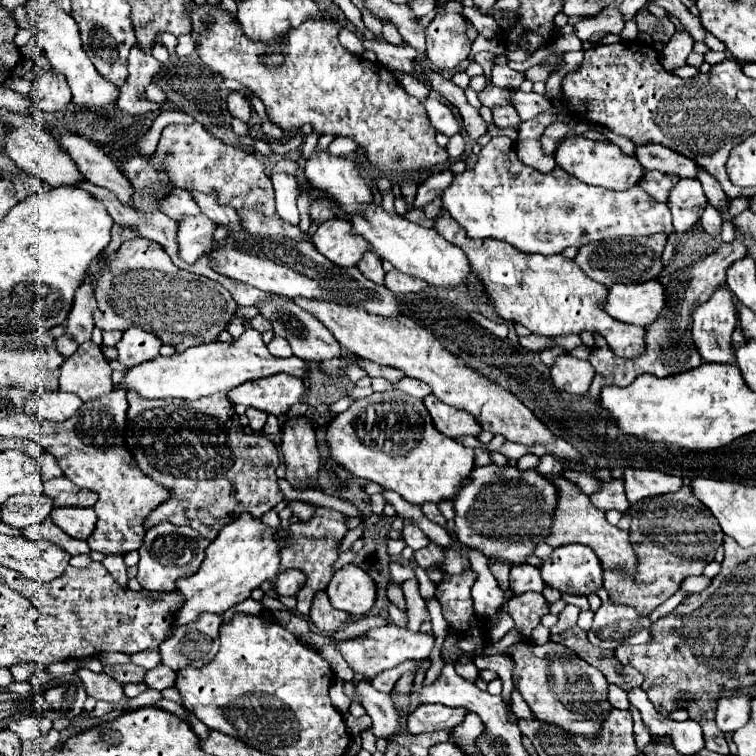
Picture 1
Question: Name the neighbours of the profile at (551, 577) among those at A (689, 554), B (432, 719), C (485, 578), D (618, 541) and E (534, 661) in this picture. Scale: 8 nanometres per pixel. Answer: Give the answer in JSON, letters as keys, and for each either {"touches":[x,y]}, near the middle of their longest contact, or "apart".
{"A":{"touches":[602,578]},"B":"apart","C":"apart","D":{"touches":[588,547]},"E":"apart"}

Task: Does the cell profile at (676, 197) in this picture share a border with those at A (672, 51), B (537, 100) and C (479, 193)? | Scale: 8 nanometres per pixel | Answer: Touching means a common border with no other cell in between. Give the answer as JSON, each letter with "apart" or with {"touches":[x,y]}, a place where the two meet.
{"A":"apart","B":"apart","C":{"touches":[671,215]}}

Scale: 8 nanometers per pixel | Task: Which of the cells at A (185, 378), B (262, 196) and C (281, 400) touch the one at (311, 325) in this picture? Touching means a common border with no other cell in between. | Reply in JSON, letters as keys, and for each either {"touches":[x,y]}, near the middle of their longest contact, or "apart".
{"A":{"touches":[300,357]},"B":"apart","C":"apart"}

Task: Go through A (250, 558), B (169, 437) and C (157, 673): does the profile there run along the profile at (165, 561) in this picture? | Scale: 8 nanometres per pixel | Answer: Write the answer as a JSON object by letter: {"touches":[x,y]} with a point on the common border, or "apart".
{"A":{"touches":[196,570]},"B":{"touches":[181,525]},"C":"apart"}

